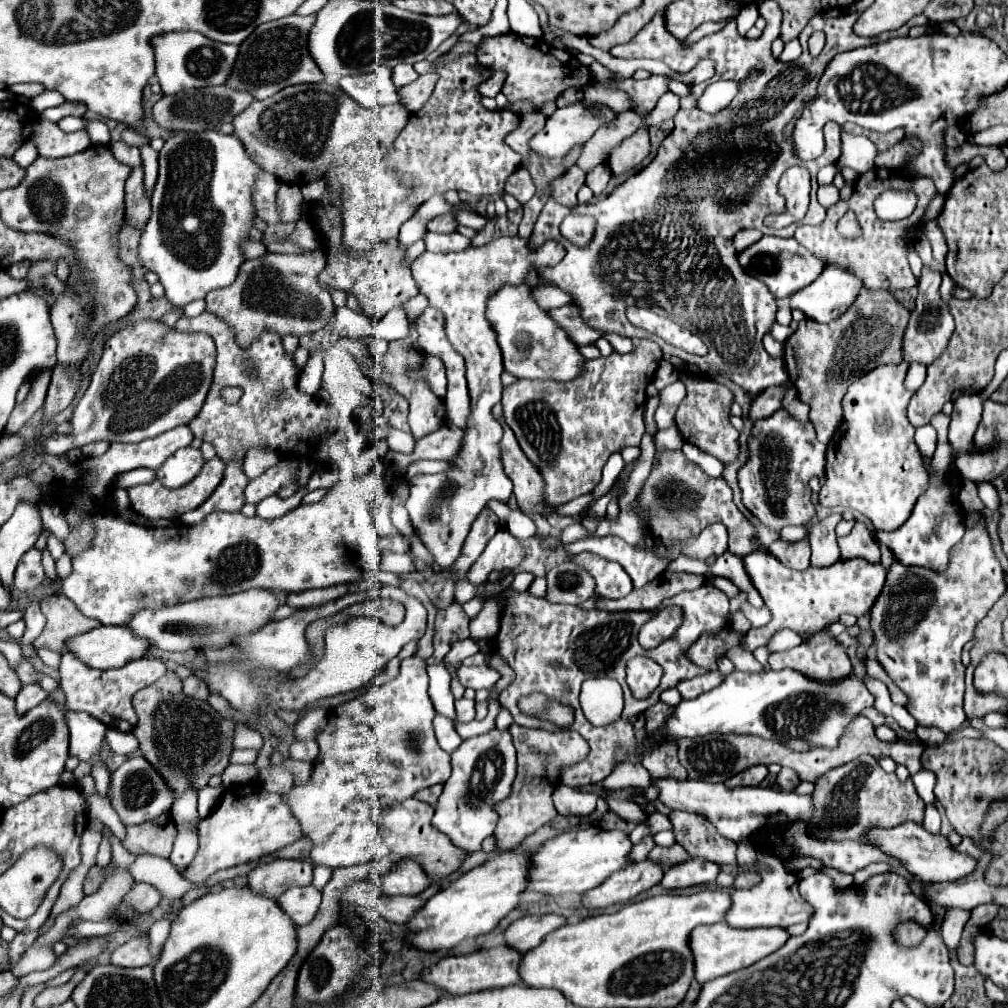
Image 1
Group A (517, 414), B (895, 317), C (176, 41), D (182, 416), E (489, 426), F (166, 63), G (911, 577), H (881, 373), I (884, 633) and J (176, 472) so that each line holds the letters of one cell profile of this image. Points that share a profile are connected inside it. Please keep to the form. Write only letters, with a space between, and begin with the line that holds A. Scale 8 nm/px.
A
B
C F
D
E
G I
H
J

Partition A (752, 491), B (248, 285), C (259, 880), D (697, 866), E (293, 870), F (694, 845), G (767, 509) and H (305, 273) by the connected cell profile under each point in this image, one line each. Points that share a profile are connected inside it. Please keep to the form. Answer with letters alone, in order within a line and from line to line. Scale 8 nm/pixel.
A G
B H
C E
D
F

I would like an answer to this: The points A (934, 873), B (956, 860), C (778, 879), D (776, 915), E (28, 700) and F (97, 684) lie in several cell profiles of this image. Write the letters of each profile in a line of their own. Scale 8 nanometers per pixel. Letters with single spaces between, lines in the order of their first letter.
A B
C D
E
F

